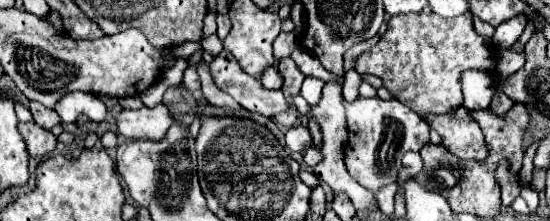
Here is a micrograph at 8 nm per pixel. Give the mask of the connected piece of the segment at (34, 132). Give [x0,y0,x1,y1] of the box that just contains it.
[18,121,56,157]

